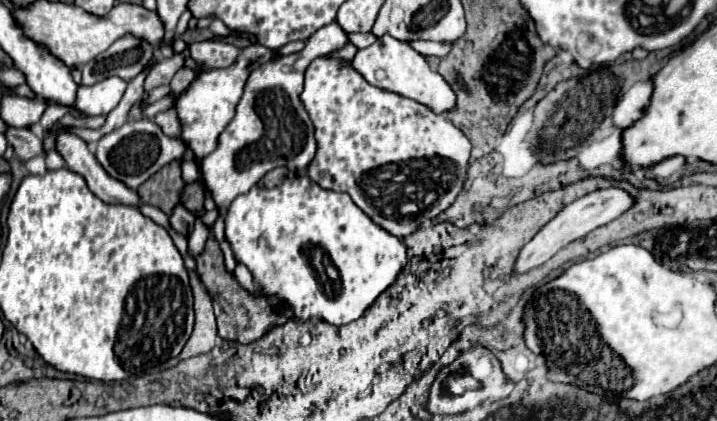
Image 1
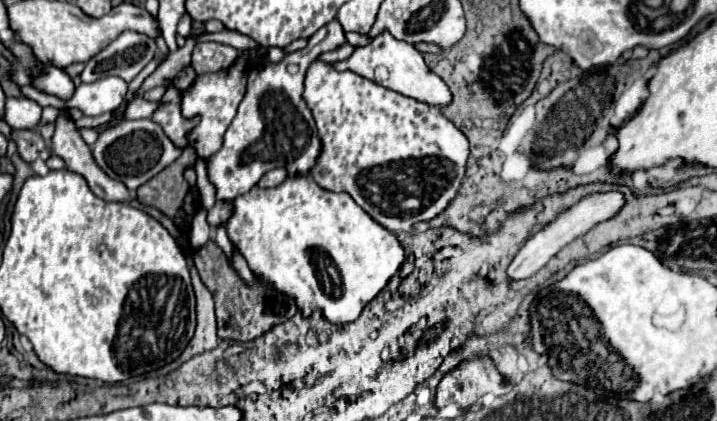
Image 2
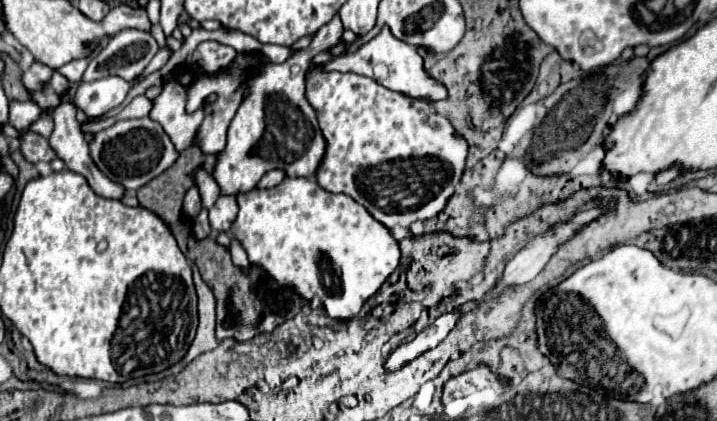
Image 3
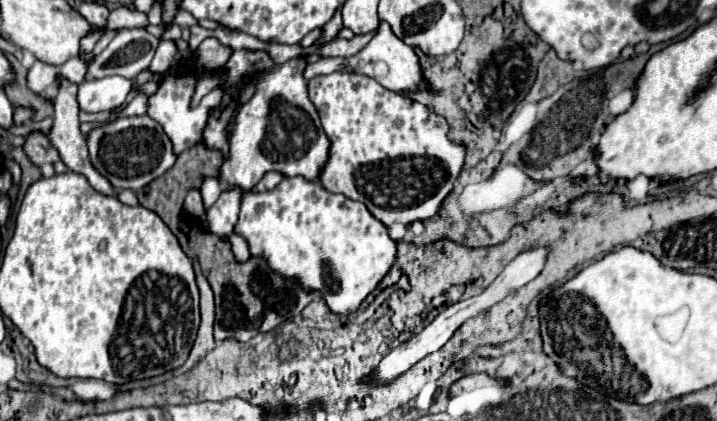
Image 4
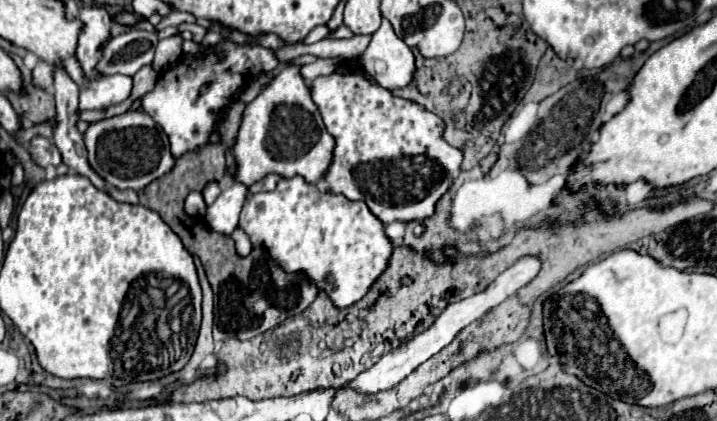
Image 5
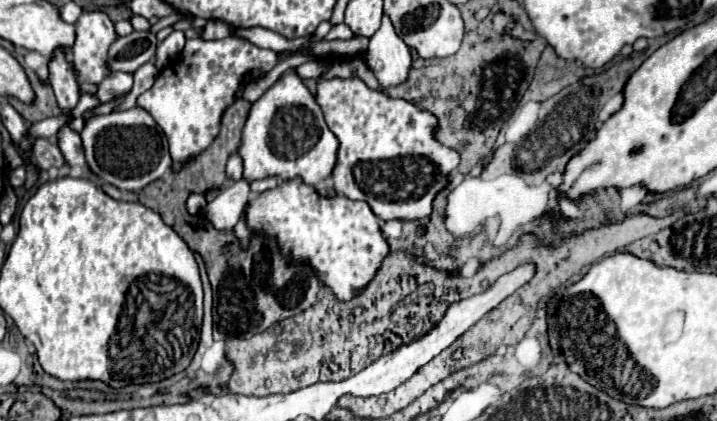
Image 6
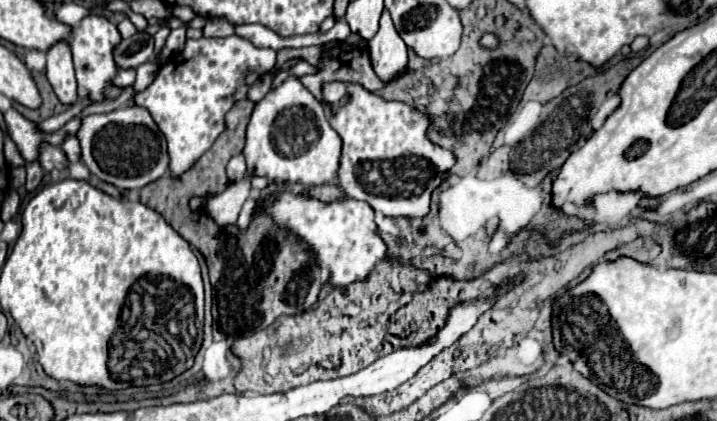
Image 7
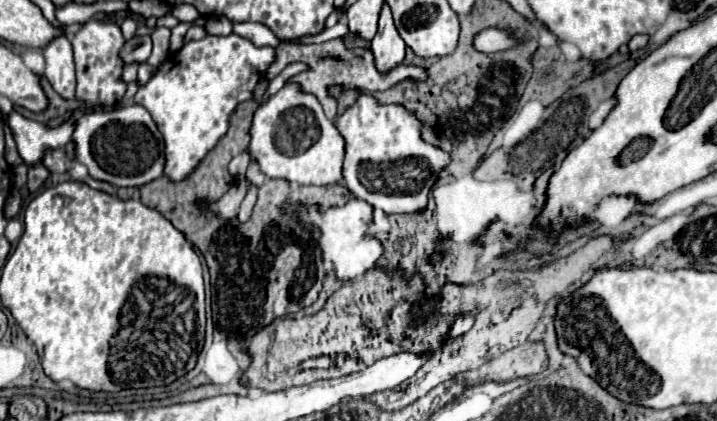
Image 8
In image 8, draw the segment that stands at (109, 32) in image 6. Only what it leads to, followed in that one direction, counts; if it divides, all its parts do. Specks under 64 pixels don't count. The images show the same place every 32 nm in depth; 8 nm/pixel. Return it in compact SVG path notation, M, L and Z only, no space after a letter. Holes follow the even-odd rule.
M90 18L82 24L82 28L72 38L74 48L74 64L76 64L76 98L86 104L102 104L102 106L114 106L126 92L126 84L120 82L122 74L122 62L120 62L120 48L124 46L122 32L118 24L110 20L98 20Z

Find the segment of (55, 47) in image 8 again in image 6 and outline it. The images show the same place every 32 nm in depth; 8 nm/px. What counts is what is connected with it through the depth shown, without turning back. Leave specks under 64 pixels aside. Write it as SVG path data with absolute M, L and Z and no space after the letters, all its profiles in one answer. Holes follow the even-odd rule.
M56 52L48 66L50 66L50 86L56 94L56 102L62 114L68 116L80 98L80 88L68 64L68 56L64 56L64 52Z

